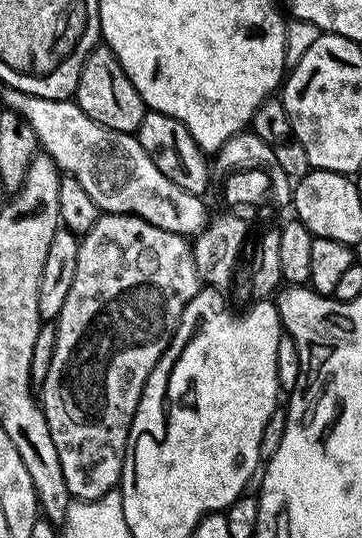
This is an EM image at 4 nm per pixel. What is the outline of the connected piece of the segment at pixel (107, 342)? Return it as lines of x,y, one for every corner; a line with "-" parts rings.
105,213
90,227
90,231
83,234
78,251
78,268
74,271
74,284
70,286
70,295
66,295
66,304
62,307
60,316
56,318
57,343
50,360
50,369
46,374
43,388
38,397
46,415
46,423
50,427
50,439
54,439
54,447
58,451
58,463
62,463
62,475
66,475
66,487
70,487
73,498
82,501
93,501
106,495
111,489
117,488
120,476
124,470
124,456
130,435
130,423
134,419
134,411
138,411
138,403
142,399
142,391
146,387
146,379
150,371
154,371
154,363
166,351
176,334
182,311
194,295
198,295
202,288
202,271
196,266
194,245
187,236
175,234
154,226
146,219
130,214

